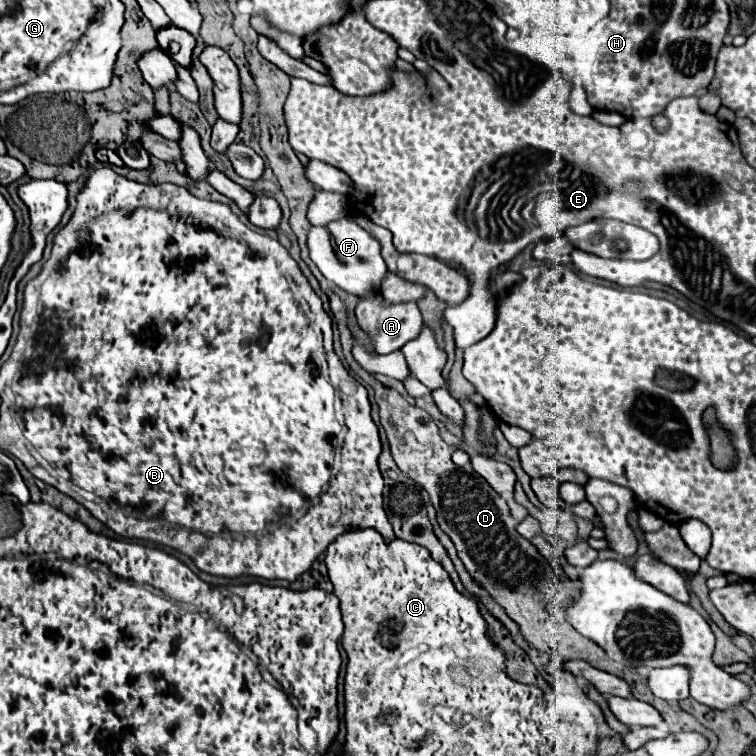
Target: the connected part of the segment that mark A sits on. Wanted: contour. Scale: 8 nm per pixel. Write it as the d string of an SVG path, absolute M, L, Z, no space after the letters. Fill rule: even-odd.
M380 294L364 296L354 312L356 312L358 324L362 326L362 330L366 330L370 334L370 338L372 338L374 348L376 348L378 354L390 354L390 352L402 348L408 340L412 340L412 338L418 336L420 326L422 326L422 316L420 316L420 310L418 310L416 302L388 306Z

